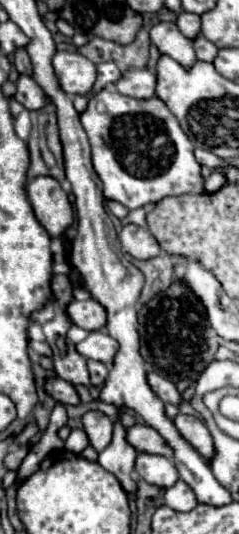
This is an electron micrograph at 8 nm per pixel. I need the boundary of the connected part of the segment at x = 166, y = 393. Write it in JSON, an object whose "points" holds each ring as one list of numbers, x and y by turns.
{"points":[[151,372,151,374,149,374,149,384,151,384,151,388,157,392,157,396,159,396,163,402,169,402,169,404,179,404,179,402,181,402,181,394,177,392,175,384,169,382,167,378]]}

